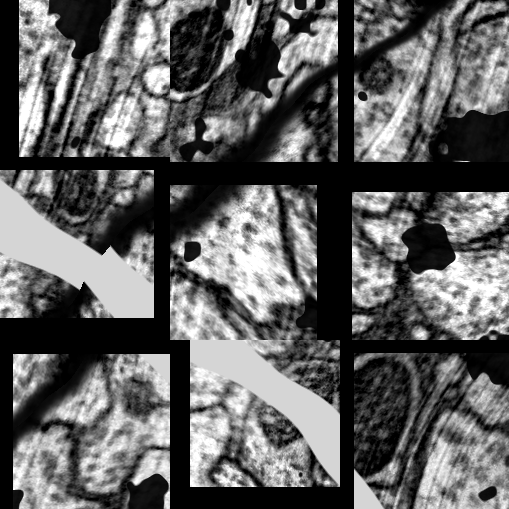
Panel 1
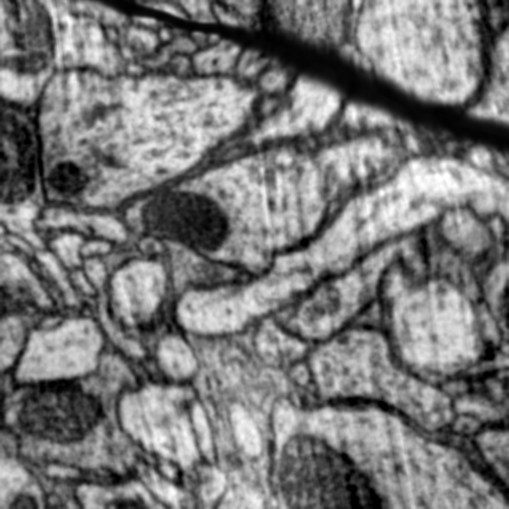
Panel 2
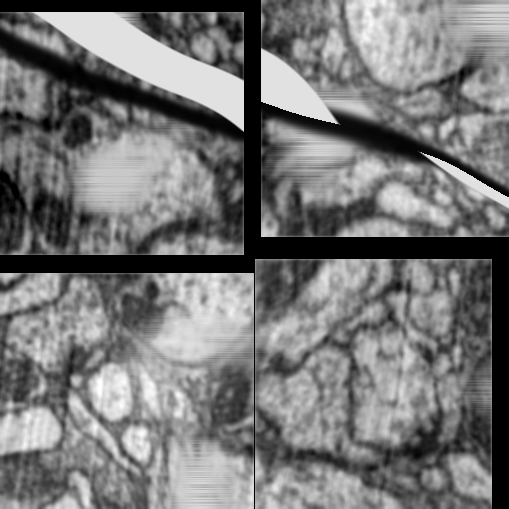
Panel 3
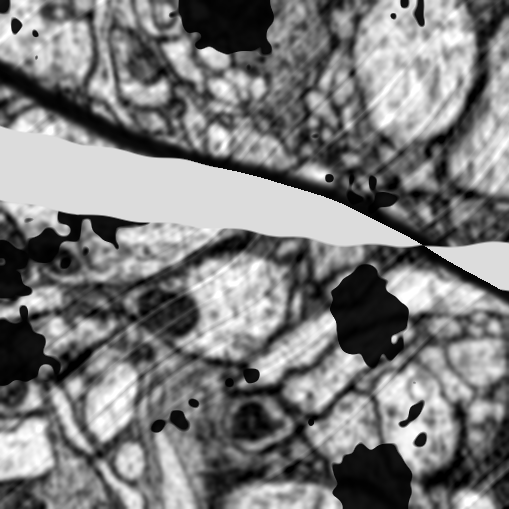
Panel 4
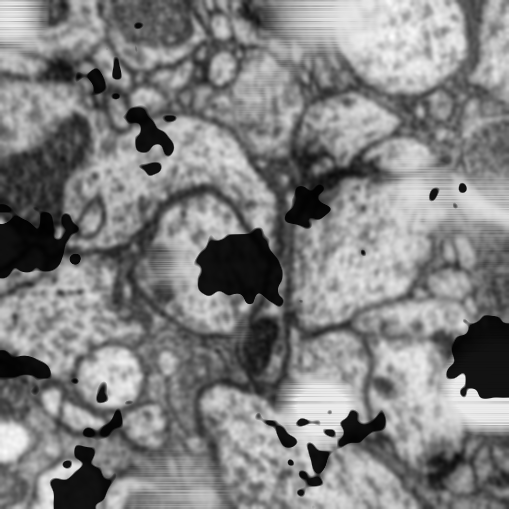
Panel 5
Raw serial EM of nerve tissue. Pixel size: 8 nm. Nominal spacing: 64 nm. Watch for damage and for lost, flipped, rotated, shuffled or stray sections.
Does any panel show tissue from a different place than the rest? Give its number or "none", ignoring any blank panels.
1

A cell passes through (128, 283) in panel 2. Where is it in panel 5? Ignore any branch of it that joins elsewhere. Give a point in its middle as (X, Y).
(111, 379)

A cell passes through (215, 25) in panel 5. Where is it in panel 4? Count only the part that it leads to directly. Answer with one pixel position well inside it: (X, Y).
(217, 87)

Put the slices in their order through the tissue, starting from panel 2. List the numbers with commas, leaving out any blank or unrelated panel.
2, 4, 3, 5

